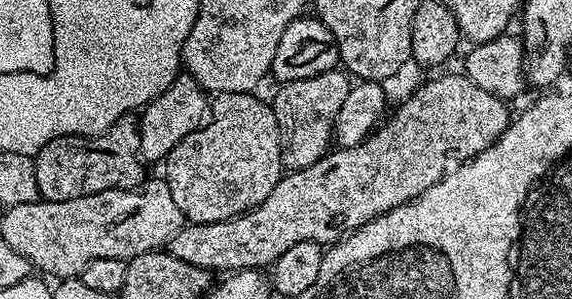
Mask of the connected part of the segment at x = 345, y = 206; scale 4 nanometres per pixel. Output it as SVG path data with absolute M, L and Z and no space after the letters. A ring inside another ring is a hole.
M462 72L435 77L425 82L360 145L354 145L352 149L336 148L317 163L288 172L279 180L277 187L269 191L269 199L240 217L204 225L184 224L183 229L173 235L169 251L177 259L198 269L263 271L274 266L275 261L294 244L315 241L322 247L334 246L336 241L350 238L356 229L372 224L395 207L407 205L414 197L429 191L429 187L433 187L433 183L437 183L450 170L472 161L477 154L488 149L513 120L513 113L507 110L507 105L504 98L494 97L489 91L477 87L477 83L470 81Z

